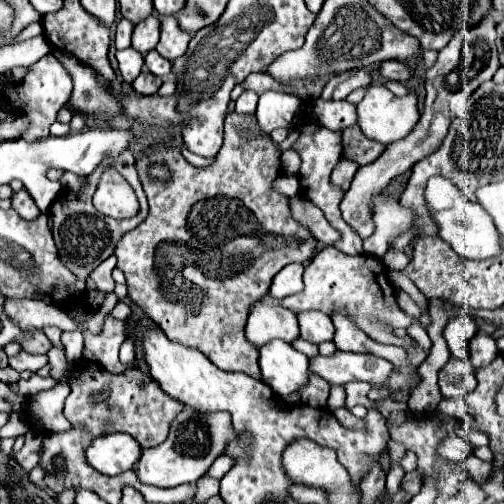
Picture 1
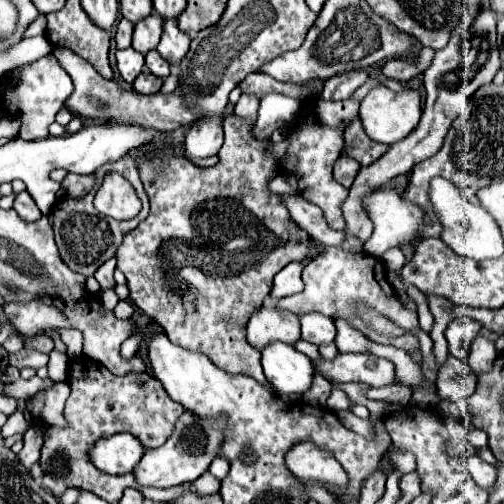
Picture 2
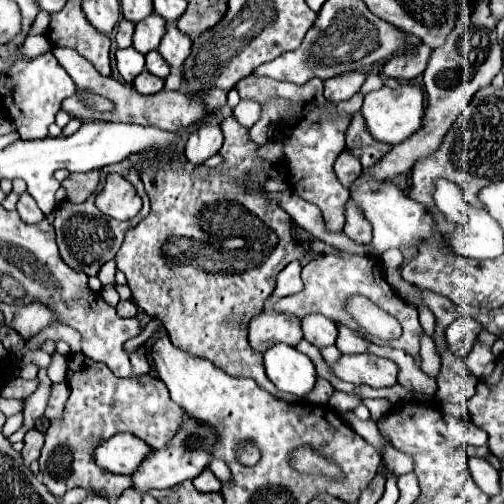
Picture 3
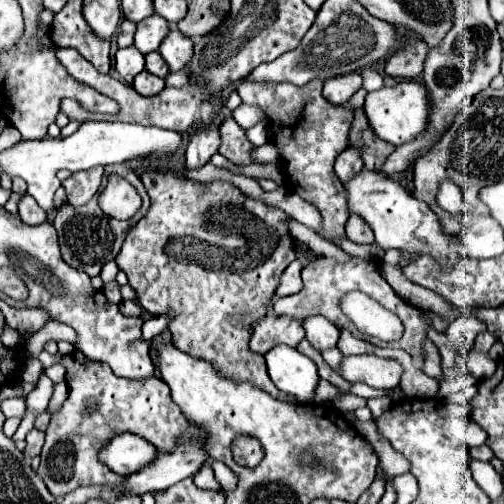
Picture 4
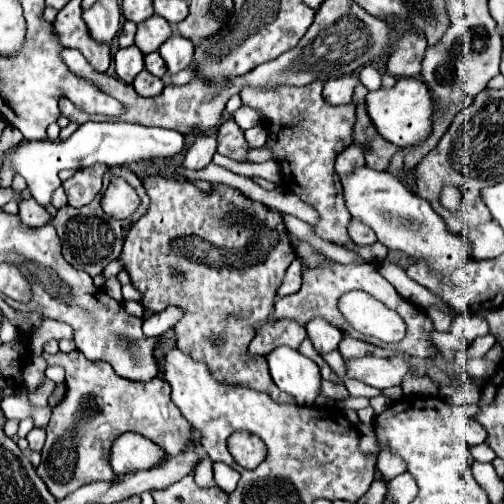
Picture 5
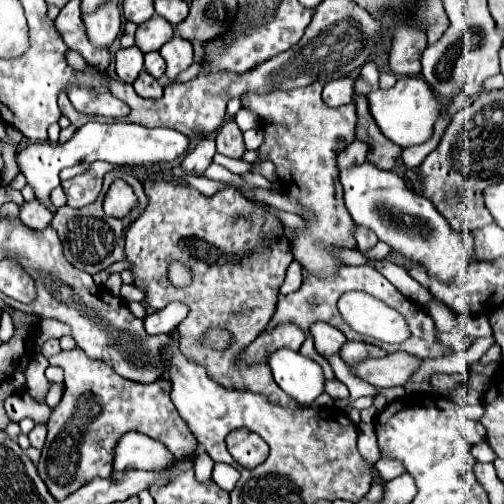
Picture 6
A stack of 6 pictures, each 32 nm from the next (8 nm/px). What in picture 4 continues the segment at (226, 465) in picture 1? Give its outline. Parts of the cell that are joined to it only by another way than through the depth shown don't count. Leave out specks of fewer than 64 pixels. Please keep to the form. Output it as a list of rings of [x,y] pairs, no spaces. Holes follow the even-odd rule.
[[[214,460],[212,462],[212,470],[214,470],[216,480],[218,480],[222,490],[228,490],[228,488],[234,488],[236,486],[236,478],[232,476],[232,470],[224,462]]]

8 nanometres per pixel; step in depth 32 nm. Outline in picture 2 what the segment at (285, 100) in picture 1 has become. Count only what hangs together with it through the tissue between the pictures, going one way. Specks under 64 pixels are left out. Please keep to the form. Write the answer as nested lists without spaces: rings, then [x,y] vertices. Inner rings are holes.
[[[266,94],[260,100],[258,120],[254,126],[256,138],[270,138],[276,128],[290,126],[296,120],[296,112],[300,110],[300,100],[284,96],[284,94]]]

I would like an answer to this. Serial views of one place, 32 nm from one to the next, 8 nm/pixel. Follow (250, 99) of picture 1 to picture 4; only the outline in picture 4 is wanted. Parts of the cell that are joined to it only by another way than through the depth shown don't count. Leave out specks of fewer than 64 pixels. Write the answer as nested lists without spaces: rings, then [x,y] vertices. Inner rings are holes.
[[[240,104],[234,112],[232,112],[234,120],[242,126],[242,128],[252,128],[256,122],[260,122],[260,108],[254,104]]]

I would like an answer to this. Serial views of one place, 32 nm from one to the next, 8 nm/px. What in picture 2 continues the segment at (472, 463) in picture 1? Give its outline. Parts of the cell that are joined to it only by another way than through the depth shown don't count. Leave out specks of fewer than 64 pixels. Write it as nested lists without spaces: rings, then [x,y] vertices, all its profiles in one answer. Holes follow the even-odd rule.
[[[468,456],[466,458],[466,468],[480,488],[484,488],[484,490],[492,488],[494,480],[496,480],[496,468],[492,464],[480,460],[478,456]]]

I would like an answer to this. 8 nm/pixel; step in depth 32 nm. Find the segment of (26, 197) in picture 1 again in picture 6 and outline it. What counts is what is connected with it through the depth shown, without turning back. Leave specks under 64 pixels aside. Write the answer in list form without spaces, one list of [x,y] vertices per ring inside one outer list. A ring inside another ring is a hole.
[[[30,200],[20,206],[20,220],[32,230],[42,230],[50,224],[52,212],[46,206],[42,206],[38,200]]]

